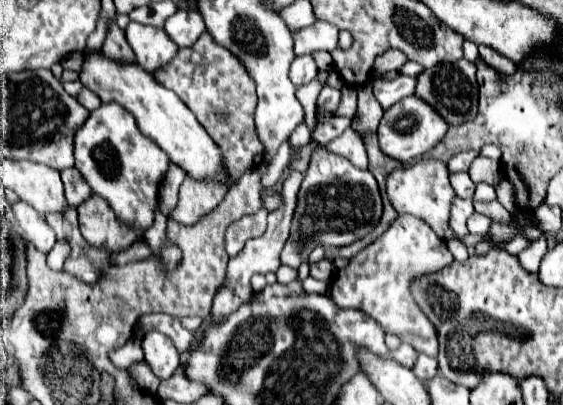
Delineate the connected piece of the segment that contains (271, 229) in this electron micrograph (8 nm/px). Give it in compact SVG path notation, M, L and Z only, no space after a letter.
M290 170L288 176L282 182L282 192L280 192L282 194L282 204L268 214L268 228L266 228L266 232L262 236L258 236L258 238L248 240L244 250L236 258L232 258L228 262L226 286L222 286L222 290L214 298L212 324L220 322L220 320L226 320L234 312L232 304L240 306L246 300L248 302L252 300L252 287L250 284L252 274L266 274L266 272L276 272L278 270L278 266L280 266L278 250L282 250L282 246L286 244L286 234L290 234L290 222L292 222L292 214L294 214L294 208L296 208L296 194L298 194L300 182L302 182L302 174L298 170Z

